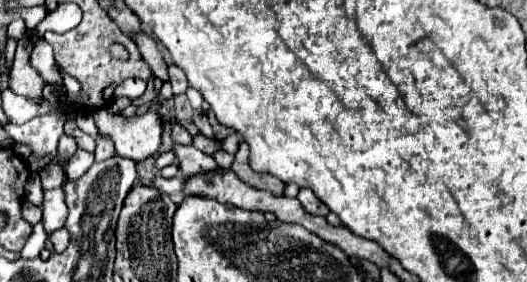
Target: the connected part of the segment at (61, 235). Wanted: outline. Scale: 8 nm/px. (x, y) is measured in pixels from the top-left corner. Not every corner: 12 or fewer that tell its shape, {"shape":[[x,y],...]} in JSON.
{"shape":[[59,228],[49,236],[55,252],[63,252],[69,244],[69,232]]}

